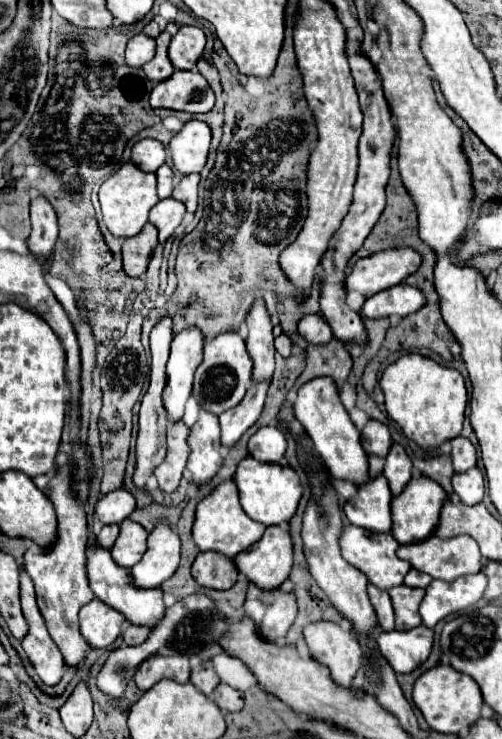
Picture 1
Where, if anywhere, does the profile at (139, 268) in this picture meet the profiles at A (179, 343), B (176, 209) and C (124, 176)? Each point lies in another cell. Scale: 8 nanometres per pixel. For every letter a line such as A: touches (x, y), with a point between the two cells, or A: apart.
A: apart
B: touches (156, 229)
C: touches (138, 232)

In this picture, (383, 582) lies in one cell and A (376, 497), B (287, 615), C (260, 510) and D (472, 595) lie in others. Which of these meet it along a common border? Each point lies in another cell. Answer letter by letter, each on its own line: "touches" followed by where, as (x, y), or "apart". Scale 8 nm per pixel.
A: touches (369, 530)
B: apart
C: apart
D: apart

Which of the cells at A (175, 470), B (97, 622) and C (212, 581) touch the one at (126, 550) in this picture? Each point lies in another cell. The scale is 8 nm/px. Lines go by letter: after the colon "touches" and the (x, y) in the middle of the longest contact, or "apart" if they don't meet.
A: apart
B: apart
C: apart

